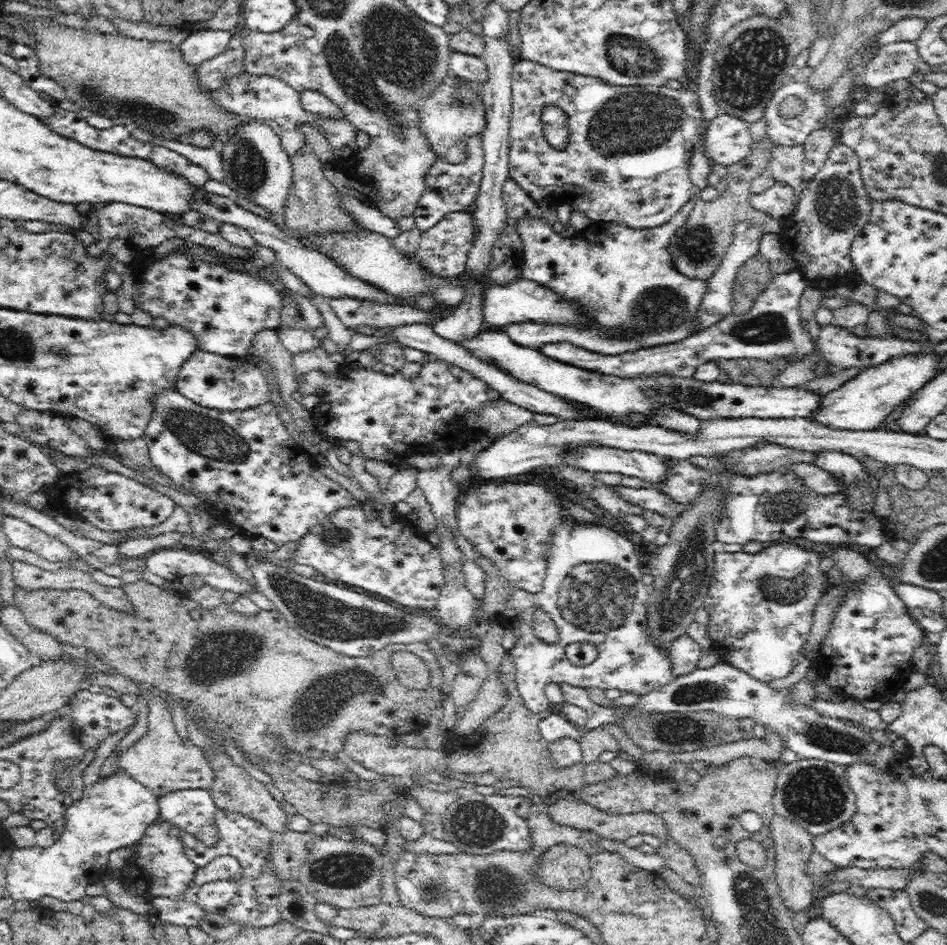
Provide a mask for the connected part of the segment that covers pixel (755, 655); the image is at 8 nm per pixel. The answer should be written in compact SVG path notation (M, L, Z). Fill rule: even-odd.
M778 542L767 544L754 554L745 551L715 553L714 576L704 600L704 608L709 614L707 632L712 648L722 662L768 684L772 680L786 678L800 665L816 605L831 586L827 574L820 569L822 557L794 543Z

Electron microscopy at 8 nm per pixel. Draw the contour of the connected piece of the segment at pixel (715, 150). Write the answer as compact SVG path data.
M725 112L710 120L705 131L706 155L713 163L730 166L750 157L752 137L749 123Z

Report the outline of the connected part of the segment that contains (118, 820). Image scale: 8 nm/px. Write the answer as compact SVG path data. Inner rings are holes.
M119 770L111 777L100 777L99 782L89 788L86 787L82 797L74 800L66 808L63 816L65 827L59 840L54 841L52 846L31 850L14 848L6 869L6 888L15 901L40 901L40 898L43 897L54 897L67 904L70 901L80 900L86 894L84 886L94 882L94 878L98 878L98 876L94 876L98 872L98 868L102 868L104 864L108 863L109 853L112 850L130 847L132 844L138 843L144 836L146 828L150 824L154 824L159 817L159 797L152 793L150 788L132 779L128 773Z

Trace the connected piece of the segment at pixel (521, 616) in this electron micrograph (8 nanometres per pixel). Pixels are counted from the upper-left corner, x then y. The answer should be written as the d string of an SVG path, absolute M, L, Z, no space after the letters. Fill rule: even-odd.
M566 517L562 524L557 528L557 531L551 536L549 547L547 548L547 569L546 576L544 577L543 589L540 592L530 593L528 591L520 590L514 588L514 594L510 597L510 600L506 603L504 617L506 620L506 625L510 626L510 629L516 633L518 637L518 642L512 650L510 650L510 657L514 661L514 667L516 670L516 685L518 686L518 691L522 697L523 704L531 712L536 714L546 711L549 706L549 700L545 695L546 685L550 683L565 683L576 687L581 687L584 689L588 688L600 688L601 690L608 689L618 689L624 693L632 693L634 695L642 696L648 694L648 692L654 692L656 688L664 688L666 684L670 684L674 680L674 671L672 671L672 661L670 661L670 654L664 656L664 653L652 644L650 641L649 628L647 627L647 602L652 589L644 585L642 582L642 569L640 568L640 559L638 554L634 552L634 543L630 542L628 538L620 535L618 532L600 525L600 523L578 523L574 517ZM536 608L542 608L545 612L549 614L553 622L557 625L558 632L558 642L547 644L536 638L534 631L532 630L532 616L534 616L534 611ZM576 642L590 642L596 646L598 650L598 657L593 664L587 665L586 667L578 667L572 665L569 659L566 657L566 648L570 644Z

